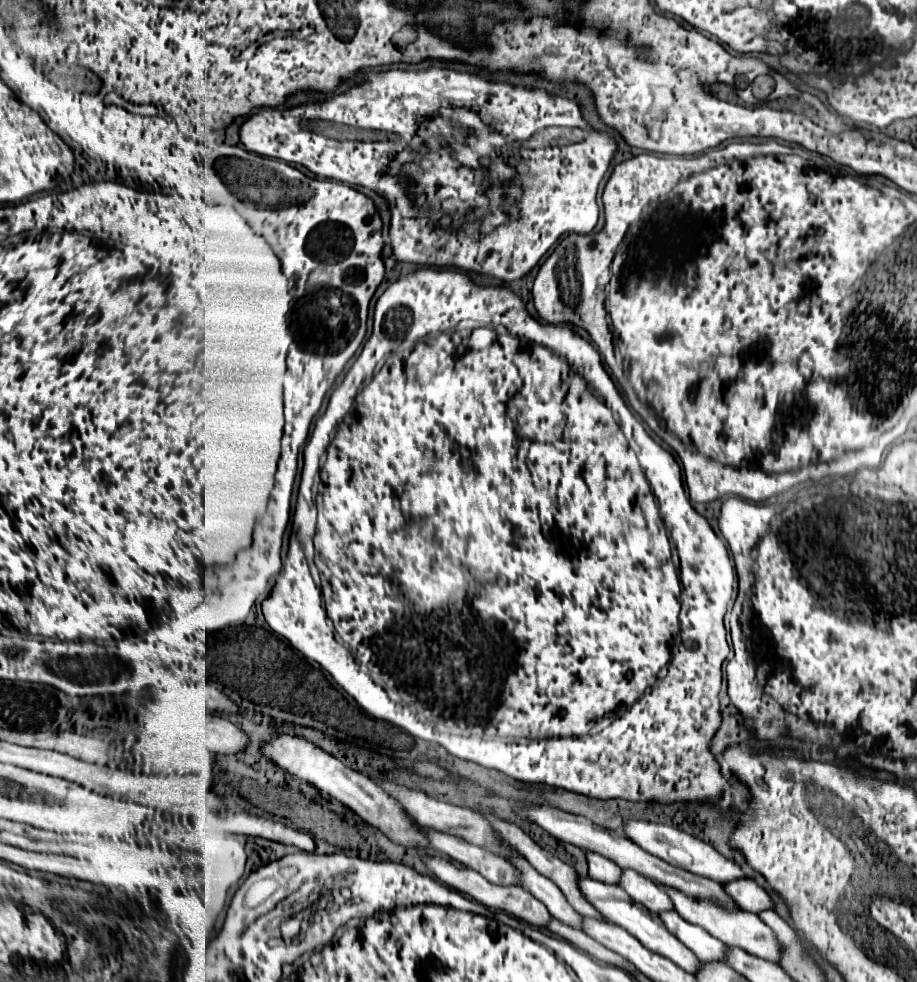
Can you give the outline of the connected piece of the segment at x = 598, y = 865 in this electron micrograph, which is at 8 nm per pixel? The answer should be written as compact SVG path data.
M586 852L588 856L588 866L590 866L590 878L592 880L600 880L604 884L612 884L618 886L620 884L620 876L622 876L622 868L616 866L612 860L596 854L596 852Z

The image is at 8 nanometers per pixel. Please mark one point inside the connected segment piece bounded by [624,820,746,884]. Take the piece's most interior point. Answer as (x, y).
(676, 847)

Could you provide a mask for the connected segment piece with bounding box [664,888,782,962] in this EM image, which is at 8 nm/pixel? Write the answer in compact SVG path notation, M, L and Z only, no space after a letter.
M664 888L664 892L668 892L668 896L672 898L676 912L688 920L690 924L696 924L700 928L704 928L708 934L716 936L720 942L724 942L726 946L736 946L752 956L770 960L770 962L780 962L782 956L782 944L778 942L776 934L752 912L726 912L722 906L714 904L714 902L700 902L700 900L692 900L688 896L682 896L682 892L676 892L674 888Z

